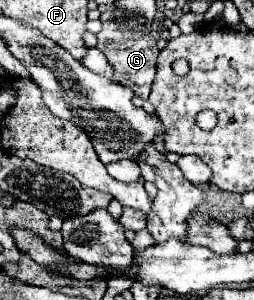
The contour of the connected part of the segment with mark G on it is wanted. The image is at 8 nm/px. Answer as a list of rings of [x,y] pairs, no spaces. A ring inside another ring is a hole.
[[[105,23],[103,29],[97,33],[97,49],[109,59],[109,63],[115,67],[117,71],[117,79],[119,83],[123,83],[125,87],[131,87],[135,91],[135,99],[133,103],[137,107],[141,107],[147,99],[149,99],[149,93],[151,93],[151,83],[153,83],[153,77],[157,73],[157,57],[159,57],[159,47],[157,47],[157,41],[147,35],[147,37],[141,37],[141,39],[125,39],[123,33],[117,29],[115,23]]]

